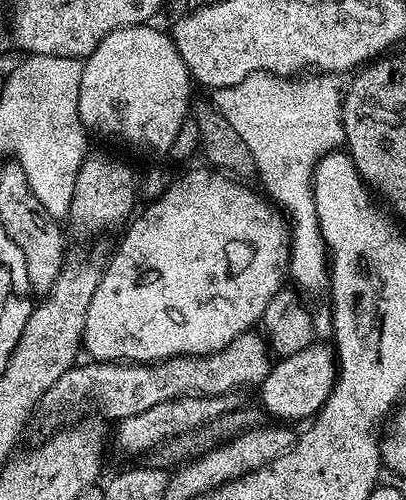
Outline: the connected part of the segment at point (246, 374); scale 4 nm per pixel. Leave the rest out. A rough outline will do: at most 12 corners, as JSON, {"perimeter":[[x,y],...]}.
{"perimeter":[[251,330],[210,354],[85,362],[41,413],[98,408],[113,422],[182,395],[260,385],[272,367]]}

